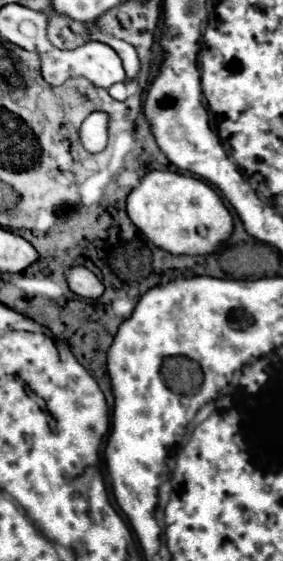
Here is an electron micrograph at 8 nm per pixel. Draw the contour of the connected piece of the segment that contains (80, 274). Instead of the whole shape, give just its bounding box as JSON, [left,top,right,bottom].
[66,265,104,299]

